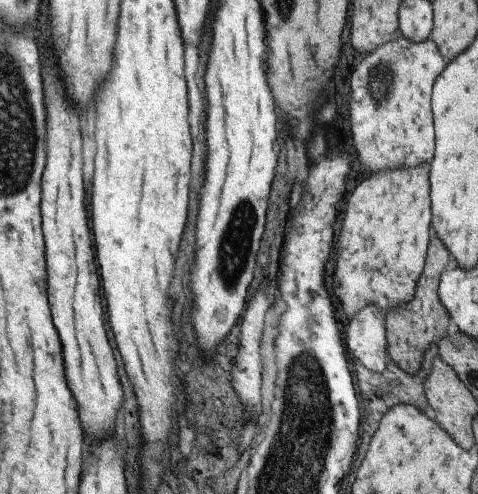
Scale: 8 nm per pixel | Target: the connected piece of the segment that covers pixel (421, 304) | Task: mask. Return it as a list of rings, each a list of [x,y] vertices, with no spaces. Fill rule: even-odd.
[[[436,236],[430,238],[427,246],[428,254],[426,254],[426,262],[423,265],[424,270],[416,280],[412,297],[406,304],[400,304],[383,314],[386,327],[386,357],[410,376],[418,372],[418,366],[422,362],[422,352],[428,347],[428,344],[435,343],[436,340],[440,340],[442,336],[447,334],[449,319],[449,315],[437,296],[438,278],[451,264],[449,253],[446,246],[442,244],[442,240],[438,240]]]

